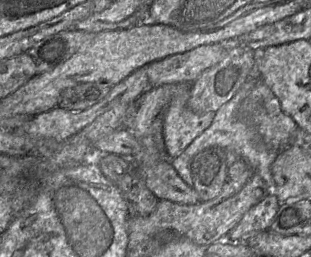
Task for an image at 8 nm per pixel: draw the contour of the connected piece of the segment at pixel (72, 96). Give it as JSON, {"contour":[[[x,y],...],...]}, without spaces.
{"contour":[[[104,82],[76,84],[61,93],[59,106],[71,111],[85,110],[104,99],[112,86]]]}

